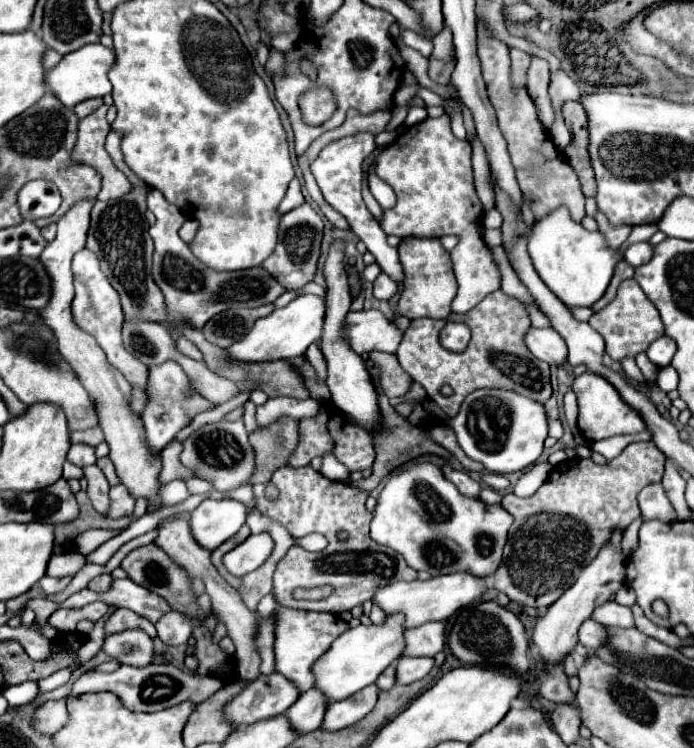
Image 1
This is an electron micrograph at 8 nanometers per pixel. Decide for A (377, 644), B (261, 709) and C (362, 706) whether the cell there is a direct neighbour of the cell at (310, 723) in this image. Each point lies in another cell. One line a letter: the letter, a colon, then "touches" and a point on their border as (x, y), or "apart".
A: touches (321, 693)
B: touches (291, 704)
C: touches (323, 716)

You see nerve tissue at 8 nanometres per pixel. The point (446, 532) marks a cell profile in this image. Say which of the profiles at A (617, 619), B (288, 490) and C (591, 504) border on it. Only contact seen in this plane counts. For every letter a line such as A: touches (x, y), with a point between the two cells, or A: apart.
A: apart
B: touches (389, 547)
C: touches (506, 539)

